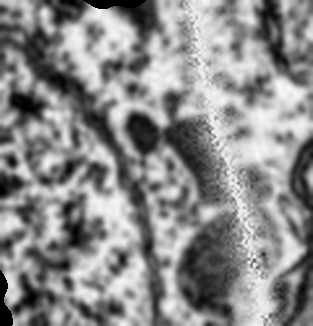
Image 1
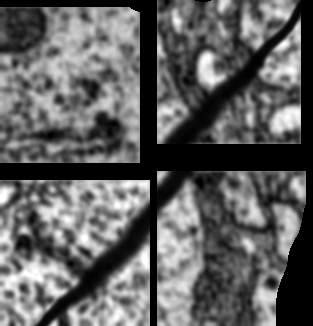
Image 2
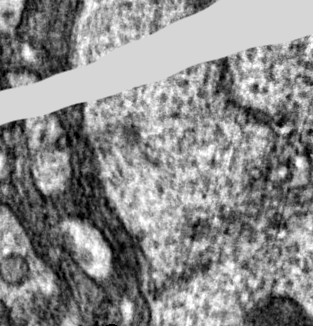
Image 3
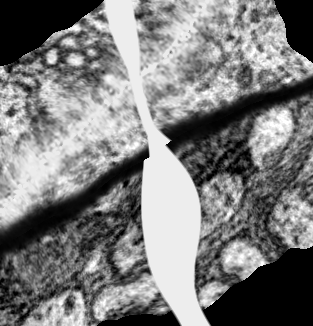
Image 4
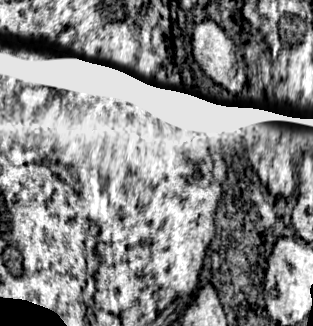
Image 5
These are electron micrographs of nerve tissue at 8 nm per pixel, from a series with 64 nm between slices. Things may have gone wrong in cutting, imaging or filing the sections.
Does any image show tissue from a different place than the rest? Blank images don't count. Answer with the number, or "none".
1

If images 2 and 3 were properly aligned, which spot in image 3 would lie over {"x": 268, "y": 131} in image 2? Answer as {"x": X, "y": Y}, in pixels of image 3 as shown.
{"x": 3, "y": 158}

